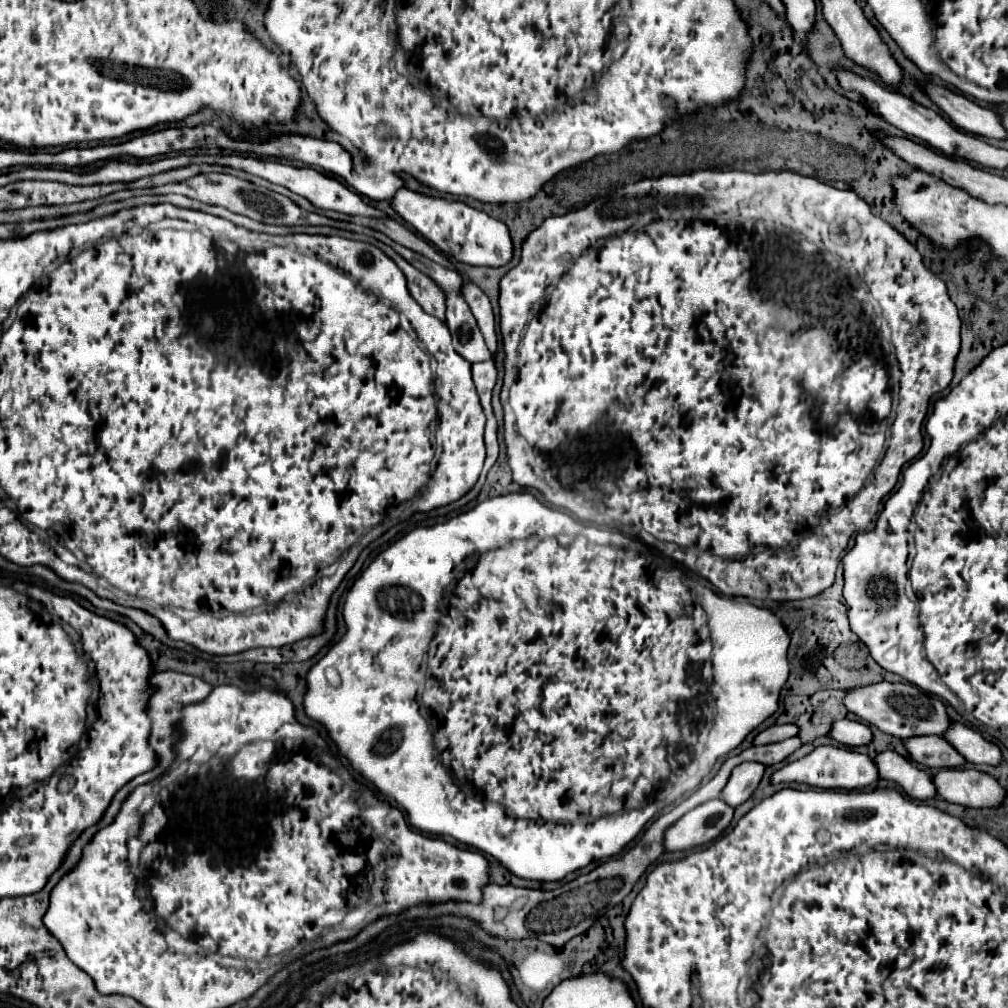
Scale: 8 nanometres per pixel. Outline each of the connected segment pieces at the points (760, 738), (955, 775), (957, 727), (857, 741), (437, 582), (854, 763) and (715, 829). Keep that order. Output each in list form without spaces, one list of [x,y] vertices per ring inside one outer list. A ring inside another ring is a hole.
[[[771,725],[753,739],[753,745],[769,745],[769,743],[785,741],[789,737],[795,737],[797,733],[799,733],[799,727],[795,725]]]
[[[943,769],[933,775],[933,785],[939,797],[965,807],[997,807],[1005,797],[1005,789],[977,769]]]
[[[951,723],[951,727],[943,733],[943,739],[953,749],[957,749],[969,763],[977,763],[977,765],[1001,763],[999,747],[985,741],[977,731],[965,727],[963,723]]]
[[[841,719],[835,721],[831,725],[829,737],[833,741],[837,741],[843,747],[861,747],[861,745],[869,745],[873,739],[873,733],[867,725],[859,723],[859,721],[851,721],[851,719]]]
[[[511,493],[511,495],[499,495],[499,497],[491,497],[491,499],[487,499],[487,501],[483,501],[483,503],[479,503],[479,505],[477,505],[477,507],[473,507],[473,509],[469,509],[469,511],[467,511],[467,513],[461,513],[461,515],[457,515],[457,517],[453,517],[453,519],[449,519],[449,521],[445,521],[445,523],[441,523],[441,525],[433,525],[433,527],[415,527],[415,529],[413,529],[413,531],[409,531],[409,533],[407,533],[407,535],[405,535],[405,537],[401,537],[401,539],[399,539],[399,541],[397,541],[397,543],[393,543],[393,545],[391,545],[391,547],[389,547],[389,549],[385,549],[385,551],[383,551],[383,553],[379,553],[379,555],[377,555],[377,559],[375,559],[375,561],[373,561],[373,563],[371,563],[371,565],[369,565],[369,567],[367,567],[367,569],[365,569],[365,571],[363,571],[363,573],[361,573],[361,577],[359,577],[359,579],[357,579],[357,581],[355,581],[355,583],[353,583],[353,587],[351,587],[351,591],[349,591],[349,593],[347,593],[347,599],[345,599],[345,605],[343,605],[343,617],[345,617],[345,623],[347,623],[347,633],[345,633],[345,637],[343,637],[343,639],[341,639],[341,641],[339,641],[339,643],[335,643],[335,645],[333,645],[333,647],[331,647],[331,649],[329,649],[329,653],[327,653],[327,655],[325,655],[325,657],[323,657],[323,659],[321,659],[321,661],[319,661],[319,663],[317,663],[317,665],[315,665],[315,667],[313,667],[313,669],[311,669],[311,671],[309,671],[309,675],[307,675],[307,687],[309,687],[309,689],[307,689],[307,695],[305,695],[305,713],[307,713],[307,715],[309,715],[309,717],[311,717],[311,719],[315,719],[315,721],[319,721],[319,723],[323,723],[323,725],[325,725],[325,727],[327,727],[327,731],[329,731],[329,735],[331,735],[331,737],[333,737],[333,741],[335,741],[335,743],[337,743],[337,747],[339,747],[339,751],[341,751],[341,753],[343,753],[343,755],[345,755],[345,757],[347,757],[347,759],[349,759],[349,761],[351,761],[351,765],[353,765],[353,767],[355,767],[355,769],[357,769],[357,771],[361,771],[361,773],[363,773],[363,775],[365,775],[365,777],[367,777],[367,779],[369,779],[369,781],[373,781],[373,783],[375,783],[375,785],[377,785],[377,789],[379,789],[379,791],[381,791],[381,793],[383,793],[383,795],[387,795],[387,797],[391,797],[391,799],[395,799],[395,801],[397,801],[397,803],[399,803],[399,805],[403,805],[403,807],[405,807],[405,809],[407,809],[407,813],[409,813],[409,821],[411,821],[411,825],[413,825],[413,827],[417,827],[417,829],[419,829],[419,831],[423,831],[423,833],[431,833],[431,835],[449,835],[449,837],[453,837],[453,839],[457,839],[457,841],[459,841],[459,843],[463,843],[463,845],[467,845],[467,847],[473,847],[473,849],[477,849],[477,851],[481,851],[481,853],[485,853],[485,855],[491,855],[491,857],[495,857],[495,859],[497,859],[497,861],[499,861],[499,863],[501,863],[501,865],[505,865],[505,867],[507,867],[507,869],[509,869],[509,871],[511,871],[511,873],[515,873],[515,875],[517,875],[517,877],[523,877],[523,879],[541,879],[541,881],[559,881],[559,879],[563,879],[563,877],[565,877],[565,875],[567,875],[567,873],[573,873],[573,871],[577,871],[577,869],[583,869],[583,867],[587,867],[587,865],[589,865],[589,863],[593,863],[593,861],[599,861],[599,859],[607,859],[607,857],[613,857],[613,855],[617,855],[617,853],[621,853],[621,851],[623,851],[623,849],[625,849],[625,847],[627,847],[627,845],[629,845],[629,843],[631,843],[631,841],[633,841],[633,839],[635,839],[635,837],[637,837],[637,835],[639,835],[639,833],[641,833],[641,829],[643,829],[643,827],[645,827],[645,823],[647,823],[647,821],[649,821],[649,819],[651,819],[651,817],[653,817],[653,815],[655,815],[655,813],[659,813],[659,811],[661,811],[661,809],[663,809],[663,807],[665,807],[665,805],[671,805],[671,803],[673,803],[673,801],[677,801],[677,799],[679,799],[679,797],[681,797],[681,795],[683,795],[683,793],[685,793],[685,791],[693,791],[693,789],[695,789],[695,787],[697,787],[697,783],[699,783],[699,781],[701,781],[701,779],[703,779],[703,777],[705,777],[705,775],[707,775],[707,773],[709,773],[709,771],[711,771],[711,767],[713,767],[713,765],[714,765],[714,764],[715,764],[715,762],[716,762],[716,761],[717,761],[717,759],[719,759],[719,757],[721,757],[721,756],[723,756],[723,755],[727,755],[727,753],[729,753],[729,751],[733,751],[733,749],[735,749],[735,743],[741,743],[741,741],[743,741],[743,735],[749,735],[749,733],[751,733],[751,731],[749,731],[749,727],[753,727],[753,729],[755,729],[755,727],[757,727],[757,725],[761,725],[761,723],[763,723],[763,721],[765,721],[765,719],[767,719],[767,717],[769,717],[769,715],[773,715],[773,713],[775,713],[775,711],[777,711],[777,703],[779,703],[779,691],[781,691],[781,685],[783,685],[783,683],[785,683],[785,681],[787,681],[787,677],[789,677],[789,661],[787,661],[787,649],[789,649],[789,635],[787,635],[787,631],[785,631],[785,627],[783,627],[783,625],[781,625],[781,621],[779,621],[779,619],[777,619],[777,617],[775,617],[775,615],[773,615],[773,613],[771,613],[771,611],[769,611],[769,609],[763,609],[763,607],[757,607],[757,605],[751,605],[751,603],[745,603],[745,601],[733,601],[733,599],[729,599],[729,597],[723,597],[723,595],[717,595],[717,593],[715,593],[715,591],[713,591],[713,589],[709,589],[709,587],[705,587],[705,585],[703,585],[703,583],[699,583],[699,581],[693,581],[693,585],[691,585],[691,589],[693,589],[693,591],[695,591],[695,593],[697,593],[697,599],[695,599],[695,595],[693,595],[693,593],[691,593],[691,589],[689,589],[689,577],[687,577],[687,575],[685,575],[685,573],[683,573],[683,571],[681,571],[681,569],[677,569],[677,567],[669,567],[669,565],[659,565],[659,563],[657,563],[657,559],[655,559],[655,557],[651,557],[651,555],[647,555],[647,553],[635,553],[635,551],[631,551],[631,549],[621,549],[621,547],[615,547],[615,545],[607,545],[607,538],[604,538],[604,536],[603,536],[603,535],[604,535],[604,534],[605,534],[605,533],[604,533],[604,532],[606,532],[606,531],[607,531],[607,529],[604,529],[604,528],[600,528],[600,529],[595,529],[595,527],[593,527],[593,525],[587,525],[587,523],[582,523],[582,522],[580,522],[580,521],[575,521],[575,519],[573,519],[573,517],[569,517],[569,515],[568,515],[568,514],[567,514],[567,513],[563,513],[563,511],[559,511],[559,509],[551,509],[551,507],[545,507],[545,505],[543,505],[543,503],[539,503],[539,501],[537,501],[537,499],[535,499],[535,497],[533,497],[533,495],[529,495],[529,493]],[[489,551],[493,551],[493,555],[491,555],[491,557],[487,557],[487,559],[475,559],[475,561],[473,561],[473,563],[469,563],[469,561],[465,561],[465,559],[467,559],[467,557],[469,557],[469,555],[483,555],[483,554],[484,554],[484,553],[487,553],[487,552],[489,552]],[[537,591],[563,591],[563,595],[547,595],[547,597],[535,597],[535,595],[537,595]],[[439,599],[445,599],[445,603],[443,603],[443,607],[441,607],[441,619],[439,619]],[[697,601],[699,601],[699,603],[701,603],[701,607],[703,607],[703,609],[705,609],[705,613],[707,613],[707,623],[709,623],[709,631],[707,631],[707,623],[705,623],[705,613],[703,613],[703,611],[701,611],[701,609],[699,609],[699,611],[695,611],[695,607],[697,607]],[[424,654],[425,654],[425,655],[427,655],[427,657],[429,657],[429,663],[427,663],[427,671],[425,671],[425,691],[423,691],[423,693],[421,693],[421,695],[419,695],[419,699],[417,699],[417,701],[419,701],[419,703],[415,703],[415,697],[416,697],[416,696],[417,696],[417,694],[418,694],[418,692],[419,692],[419,690],[420,690],[420,687],[421,687],[421,686],[420,686],[420,685],[419,685],[419,683],[415,683],[415,675],[417,675],[417,671],[419,671],[419,668],[420,668],[420,666],[421,666],[421,664],[422,664],[422,661],[423,661],[423,659],[424,659]],[[331,671],[335,671],[335,673],[337,673],[337,681],[331,681],[331,679],[329,679],[329,677],[327,677],[327,675],[329,675],[329,673],[331,673]],[[703,684],[704,684],[704,685],[706,685],[706,684],[707,684],[707,685],[708,685],[708,684],[709,684],[709,685],[710,685],[710,686],[709,686],[709,687],[708,687],[708,688],[707,688],[707,689],[706,689],[706,690],[707,690],[707,691],[706,691],[706,692],[705,692],[705,693],[704,693],[704,694],[702,694],[702,695],[703,695],[703,698],[707,698],[707,699],[705,699],[705,703],[703,703],[703,704],[702,704],[702,705],[701,705],[701,706],[700,706],[700,708],[701,708],[701,709],[699,709],[699,707],[697,707],[697,694],[698,694],[698,693],[699,693],[699,689],[701,689],[701,687],[703,687]],[[459,783],[463,783],[463,787],[465,787],[465,789],[467,789],[467,791],[473,791],[473,793],[475,793],[475,795],[477,795],[477,797],[475,797],[475,795],[473,795],[473,793],[471,793],[471,795],[467,795],[467,793],[465,793],[465,789],[459,789]],[[485,791],[487,791],[487,797],[489,797],[489,795],[491,795],[491,797],[493,797],[493,801],[495,801],[495,803],[487,803],[487,799],[483,799],[483,795],[485,795]]]
[[[827,745],[827,747],[815,747],[815,751],[809,753],[807,757],[785,765],[771,775],[773,785],[791,783],[791,781],[805,783],[805,785],[819,787],[819,789],[861,789],[861,787],[867,787],[867,785],[879,781],[879,771],[869,755],[861,755],[851,749]]]
[[[723,799],[707,801],[683,815],[665,831],[663,847],[665,851],[675,853],[705,845],[717,839],[721,831],[731,823],[731,819],[733,809],[727,803],[723,803]]]

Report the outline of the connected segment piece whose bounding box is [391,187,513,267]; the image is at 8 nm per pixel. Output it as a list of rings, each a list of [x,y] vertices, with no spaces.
[[[401,187],[395,193],[395,199],[391,199],[391,207],[411,227],[415,227],[427,241],[431,241],[435,247],[439,247],[445,255],[455,257],[459,263],[501,267],[501,265],[507,265],[513,257],[513,245],[511,245],[507,225],[461,201],[435,199],[435,197],[413,193],[413,191]]]

